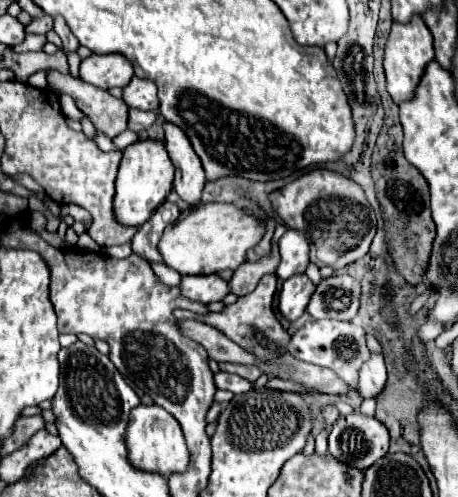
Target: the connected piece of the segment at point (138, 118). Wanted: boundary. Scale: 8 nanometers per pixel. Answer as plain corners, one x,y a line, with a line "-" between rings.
130,108
128,110
128,128
138,132
138,130
148,130
154,120
156,120
158,112
142,112
142,110
136,110
136,108

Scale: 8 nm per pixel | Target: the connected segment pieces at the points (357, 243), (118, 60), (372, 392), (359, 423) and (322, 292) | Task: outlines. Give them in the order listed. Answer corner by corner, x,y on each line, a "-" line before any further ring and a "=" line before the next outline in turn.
316,168
302,174
284,188
272,192
268,200
274,214
288,228
304,232
312,250
310,262
316,266
324,264
330,268
344,268
356,262
358,258
366,256
376,234
376,218
364,190
354,180
326,168
=
92,54
80,64
80,78
96,88
124,88
134,76
132,64
122,54
=
370,352
370,360
360,368
358,392
362,398
376,398
386,384
386,366
384,356
378,352
=
352,412
348,416
340,416
334,422
330,436
328,436
328,452
336,460
340,460
348,466
360,468
360,470
366,470
374,462
378,462
388,452
388,446
390,446
388,428
380,420
376,420
374,416
364,416
362,412
=
330,276
324,278
308,304
312,318
334,318
334,320
352,320
358,312
360,288
354,286
350,276

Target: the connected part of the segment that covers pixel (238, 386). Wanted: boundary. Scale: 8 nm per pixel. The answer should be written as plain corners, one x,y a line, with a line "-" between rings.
218,372
214,374
214,382
216,382
216,388
220,390
230,390
234,394
244,394
244,392
250,392
254,388
252,382
236,376
236,374
226,374
226,372

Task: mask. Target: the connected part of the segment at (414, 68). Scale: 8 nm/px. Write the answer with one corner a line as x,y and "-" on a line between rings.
414,18
410,24
396,24
392,26
390,38
386,42
386,52
384,52
384,70
386,70
386,86
388,94
396,104
412,100
420,78
424,76
426,66
434,60
434,46
432,46
432,34
426,28
422,18

